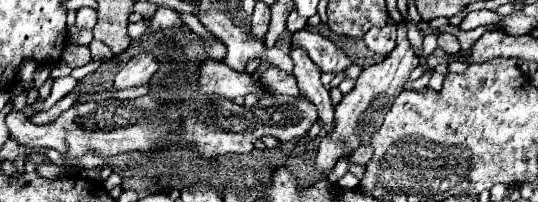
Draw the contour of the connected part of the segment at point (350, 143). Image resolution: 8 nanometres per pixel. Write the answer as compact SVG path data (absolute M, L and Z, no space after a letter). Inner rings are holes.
M401 20L397 24L397 46L393 48L393 52L387 58L383 58L383 62L367 66L359 76L355 88L347 96L343 96L343 100L335 106L335 130L331 130L327 136L321 138L319 152L315 158L315 168L319 178L327 178L333 166L337 164L337 160L351 154L361 144L371 144L373 134L377 132L379 124L383 124L383 116L387 114L387 108L391 108L395 96L399 96L399 92L405 90L409 74L417 66L419 66L419 58L415 56L407 40L407 22Z

